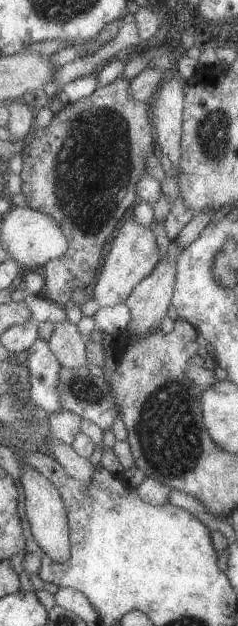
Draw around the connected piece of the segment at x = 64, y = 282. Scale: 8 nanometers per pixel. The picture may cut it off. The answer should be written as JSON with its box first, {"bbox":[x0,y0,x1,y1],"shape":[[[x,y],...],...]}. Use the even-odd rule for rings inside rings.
{"bbox":[20,77,157,305],"shape":[[[119,77],[105,87],[97,87],[88,97],[61,107],[47,127],[34,126],[29,143],[20,152],[23,161],[20,193],[27,207],[51,217],[68,244],[62,257],[47,261],[40,270],[45,281],[42,296],[51,302],[64,305],[71,288],[93,287],[100,271],[101,250],[113,231],[113,215],[120,219],[135,201],[136,184],[146,169],[146,158],[157,152],[148,117],[149,102],[132,101],[127,94],[128,83]]]}

